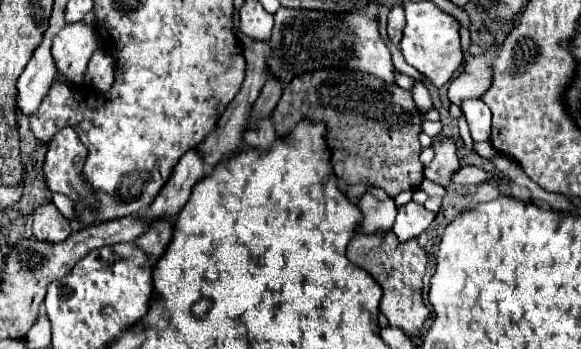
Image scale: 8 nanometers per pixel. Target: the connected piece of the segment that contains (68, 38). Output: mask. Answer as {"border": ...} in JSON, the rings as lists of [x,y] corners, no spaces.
{"border":[[[68,23],[52,39],[52,57],[56,67],[68,81],[80,83],[86,73],[86,65],[96,49],[100,49],[98,33],[94,25],[86,23]]]}

